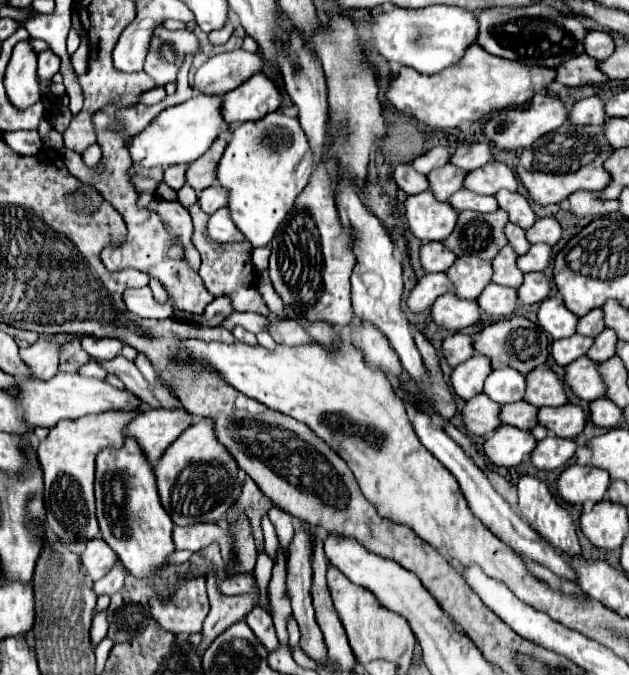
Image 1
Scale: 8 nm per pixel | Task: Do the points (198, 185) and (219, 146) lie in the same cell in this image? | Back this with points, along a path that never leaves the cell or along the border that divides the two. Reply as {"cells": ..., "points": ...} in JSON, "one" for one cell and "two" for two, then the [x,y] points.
{"cells":"one","points":[[200,165]]}

